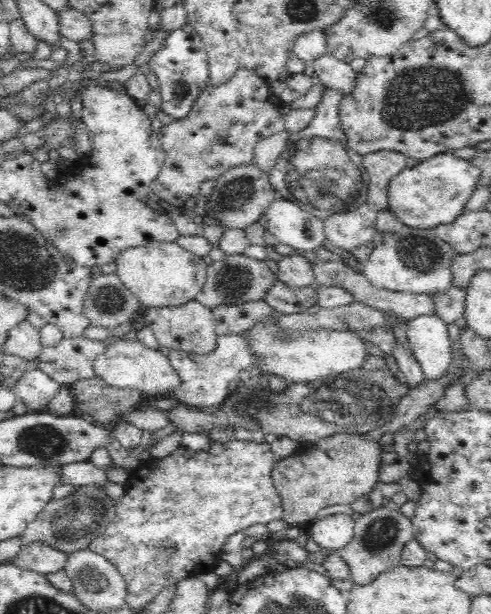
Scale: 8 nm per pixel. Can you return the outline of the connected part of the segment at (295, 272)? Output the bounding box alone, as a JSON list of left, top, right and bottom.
[276,254,316,288]

